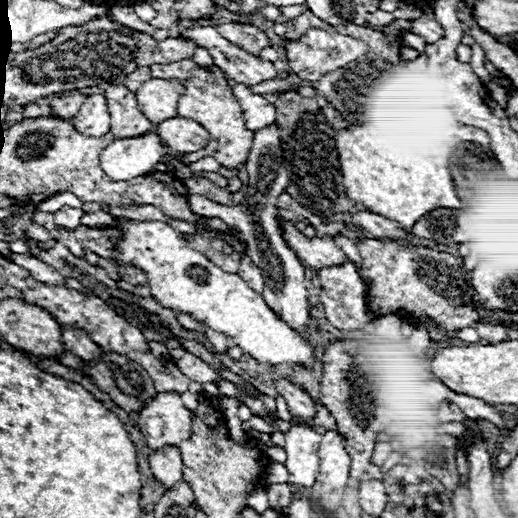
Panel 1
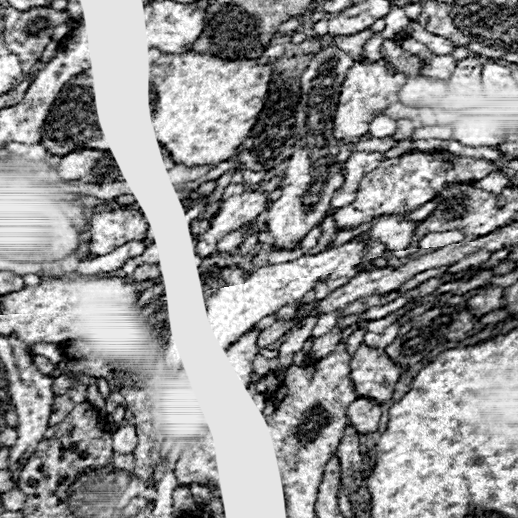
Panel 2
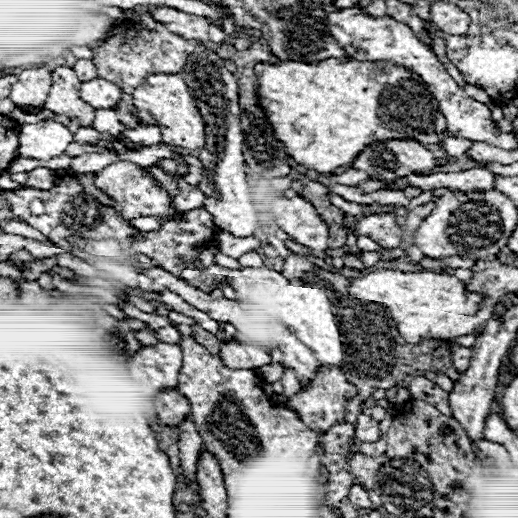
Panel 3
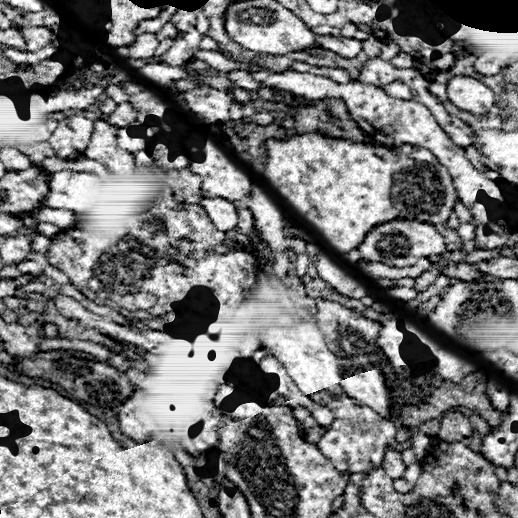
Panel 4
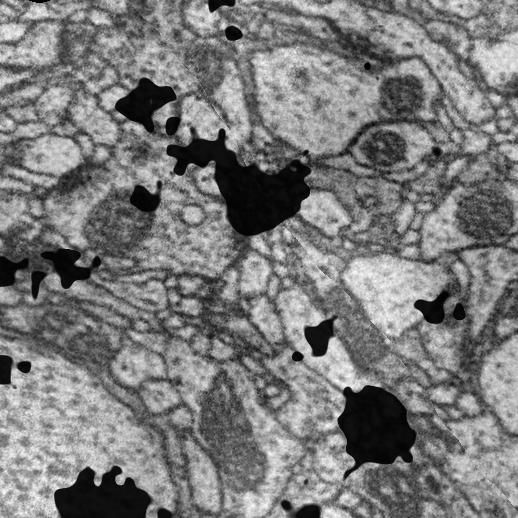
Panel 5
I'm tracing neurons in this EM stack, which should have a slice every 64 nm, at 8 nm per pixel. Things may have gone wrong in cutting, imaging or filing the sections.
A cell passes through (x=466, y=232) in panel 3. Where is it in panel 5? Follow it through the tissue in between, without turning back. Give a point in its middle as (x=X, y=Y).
(x=472, y=214)

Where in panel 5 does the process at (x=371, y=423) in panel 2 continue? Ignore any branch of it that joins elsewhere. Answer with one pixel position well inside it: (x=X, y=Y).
(x=158, y=397)

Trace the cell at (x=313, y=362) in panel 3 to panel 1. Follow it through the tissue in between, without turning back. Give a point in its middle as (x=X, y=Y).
(x=302, y=444)

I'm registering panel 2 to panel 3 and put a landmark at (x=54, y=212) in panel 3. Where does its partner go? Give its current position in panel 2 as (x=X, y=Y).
(x=481, y=206)

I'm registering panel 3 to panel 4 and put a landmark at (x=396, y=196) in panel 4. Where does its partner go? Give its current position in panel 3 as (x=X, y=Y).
(x=380, y=112)

